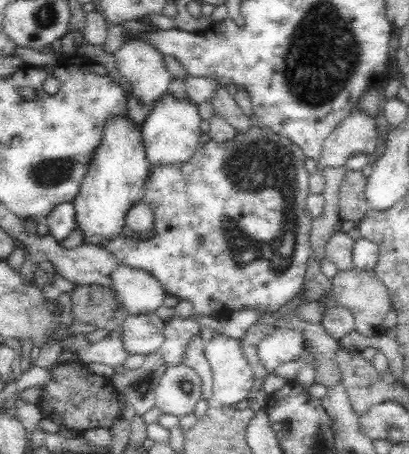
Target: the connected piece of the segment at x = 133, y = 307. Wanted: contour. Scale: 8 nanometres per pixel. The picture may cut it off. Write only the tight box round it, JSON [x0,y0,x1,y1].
[112,264,166,315]

